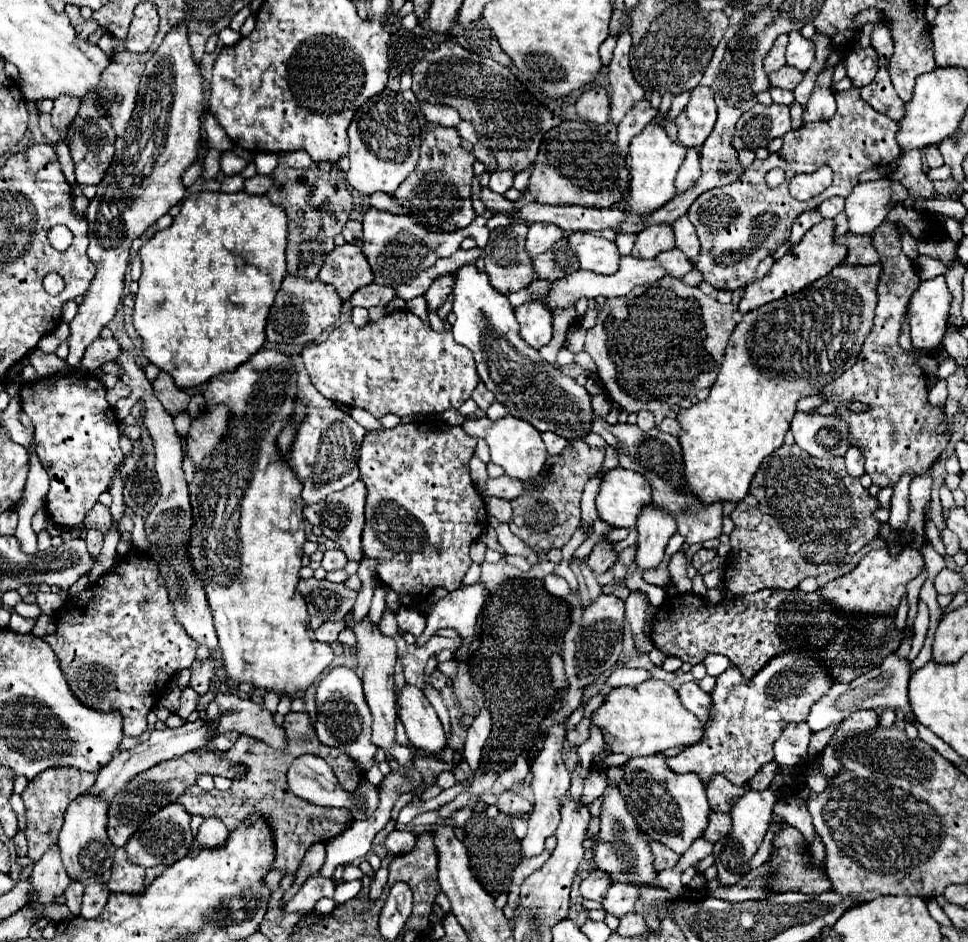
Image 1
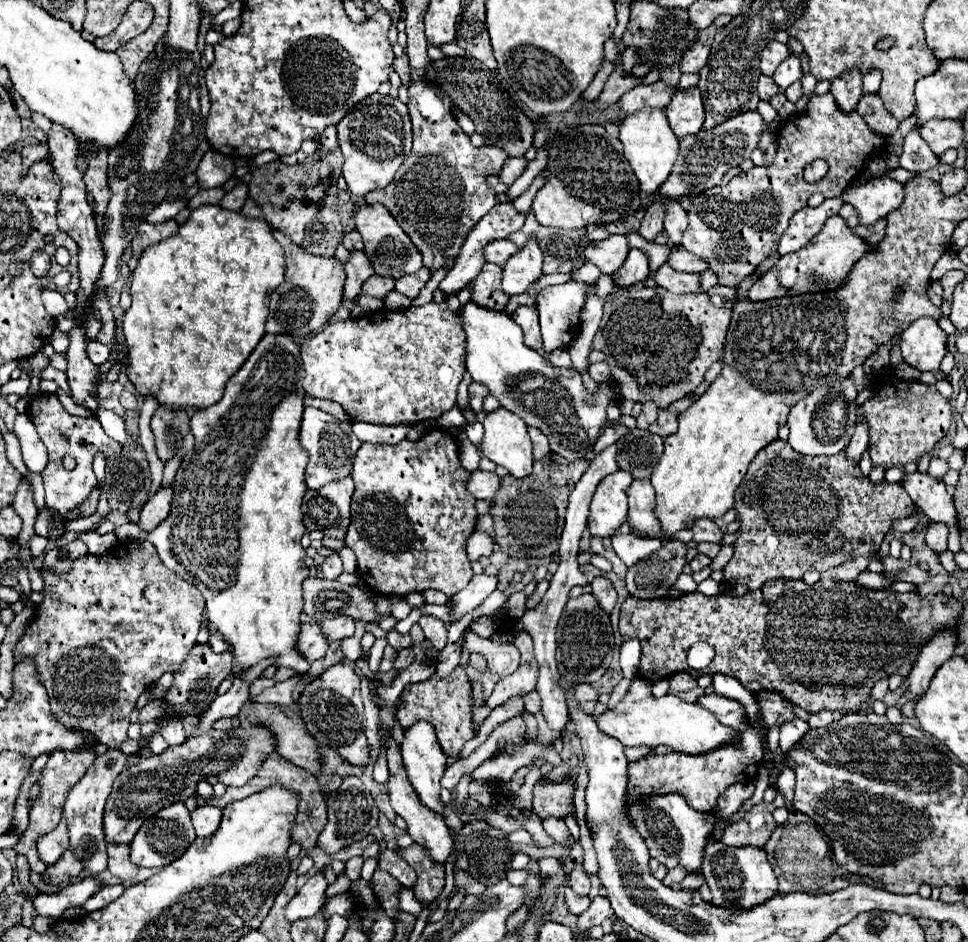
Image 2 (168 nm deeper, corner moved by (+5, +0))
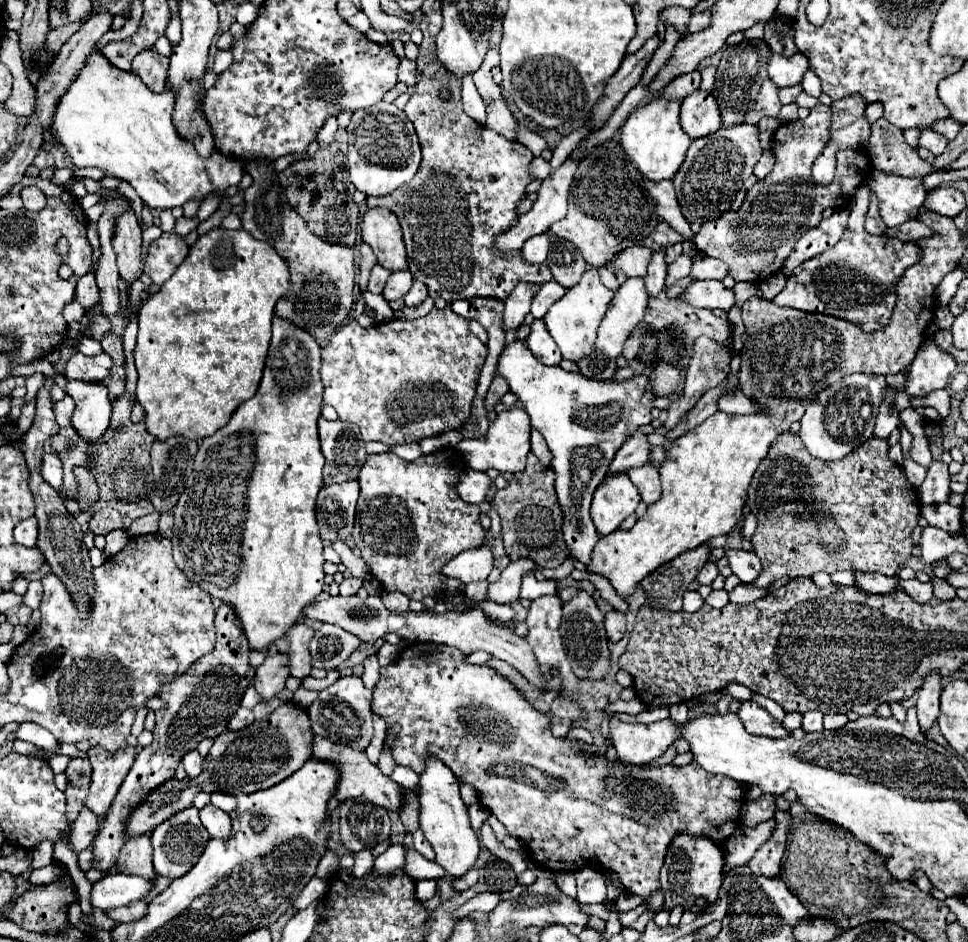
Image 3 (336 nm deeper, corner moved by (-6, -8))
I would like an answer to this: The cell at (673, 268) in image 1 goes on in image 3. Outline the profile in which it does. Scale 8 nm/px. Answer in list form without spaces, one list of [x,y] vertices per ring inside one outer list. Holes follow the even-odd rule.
[[[699,255],[693,261],[693,273],[691,275],[695,279],[723,279],[727,275],[727,265],[719,259]]]

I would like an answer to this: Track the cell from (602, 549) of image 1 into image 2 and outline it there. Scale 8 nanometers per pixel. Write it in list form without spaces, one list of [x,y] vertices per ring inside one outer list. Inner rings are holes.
[[[604,575],[594,577],[594,581],[592,581],[592,595],[600,601],[600,605],[602,605],[602,609],[606,613],[612,611],[612,607],[616,603],[616,591],[614,591],[612,583]]]

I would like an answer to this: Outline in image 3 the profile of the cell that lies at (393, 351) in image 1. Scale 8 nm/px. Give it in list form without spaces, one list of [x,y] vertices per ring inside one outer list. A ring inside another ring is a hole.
[[[449,307],[433,309],[429,315],[403,321],[391,319],[373,327],[361,327],[355,319],[347,321],[321,349],[321,379],[325,385],[323,401],[335,407],[339,419],[359,425],[363,441],[381,441],[387,445],[405,445],[459,429],[469,417],[481,367],[487,359],[487,347],[471,333],[469,323]]]

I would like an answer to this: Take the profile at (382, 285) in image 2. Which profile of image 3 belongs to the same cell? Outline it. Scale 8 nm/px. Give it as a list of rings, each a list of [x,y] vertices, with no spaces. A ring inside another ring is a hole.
[[[405,269],[405,271],[395,271],[391,273],[387,285],[385,285],[385,291],[383,291],[383,297],[385,299],[399,299],[399,297],[405,297],[407,291],[411,289],[413,285],[413,277],[411,273]]]

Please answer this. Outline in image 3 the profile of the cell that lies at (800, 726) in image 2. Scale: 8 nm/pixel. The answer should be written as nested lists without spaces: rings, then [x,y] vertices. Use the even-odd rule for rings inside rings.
[[[807,711],[803,715],[803,729],[805,733],[813,733],[813,731],[821,731],[823,729],[823,713],[821,711]]]

